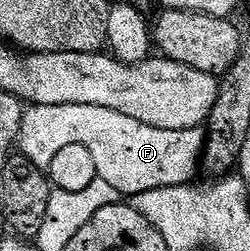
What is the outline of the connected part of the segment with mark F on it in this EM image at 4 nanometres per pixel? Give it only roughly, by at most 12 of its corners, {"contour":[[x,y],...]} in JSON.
{"contour":[[31,105],[18,154],[85,145],[121,197],[186,187],[205,131],[101,105]]}

